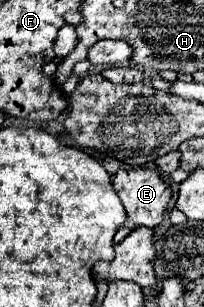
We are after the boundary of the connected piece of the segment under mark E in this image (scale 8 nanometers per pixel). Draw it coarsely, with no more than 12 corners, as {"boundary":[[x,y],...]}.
{"boundary":[[155,168],[119,170],[113,188],[127,220],[121,242],[137,226],[157,228],[171,186]]}

